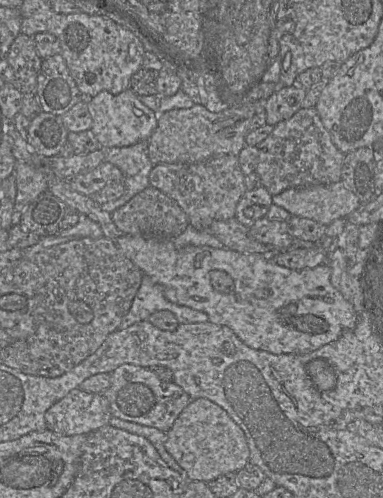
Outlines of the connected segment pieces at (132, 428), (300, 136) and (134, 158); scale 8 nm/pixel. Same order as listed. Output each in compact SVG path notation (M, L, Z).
M114 416L110 419L110 425L146 438L155 447L161 459L168 467L178 472L183 478L188 479L186 472L177 464L165 448L167 433L154 427L126 421Z
M316 107L300 108L291 118L278 122L274 130L257 145L259 162L256 172L262 186L271 195L293 188L315 184L331 184L342 180L345 154L332 141Z
M145 139L143 141L140 141L136 144L125 146L125 147L111 147L111 148L105 148L104 154L105 154L105 161L114 164L117 166L121 172L123 173L123 182L125 185L125 191L122 196L120 196L118 199L121 199L128 191L128 199L133 198L136 194L141 192L142 190L146 189L150 186L149 182L149 174L153 168L153 164L148 156L148 146L149 146L149 140Z

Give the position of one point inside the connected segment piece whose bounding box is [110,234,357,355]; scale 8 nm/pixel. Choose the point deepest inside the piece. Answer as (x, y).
(272, 308)

